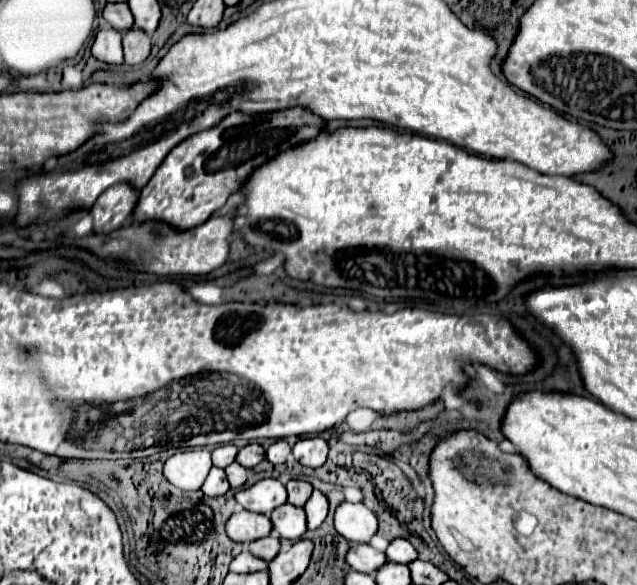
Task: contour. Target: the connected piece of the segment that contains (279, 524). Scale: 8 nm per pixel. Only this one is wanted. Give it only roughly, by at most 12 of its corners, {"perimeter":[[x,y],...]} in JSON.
{"perimeter":[[283,504],[271,512],[273,534],[299,540],[305,510]]}

